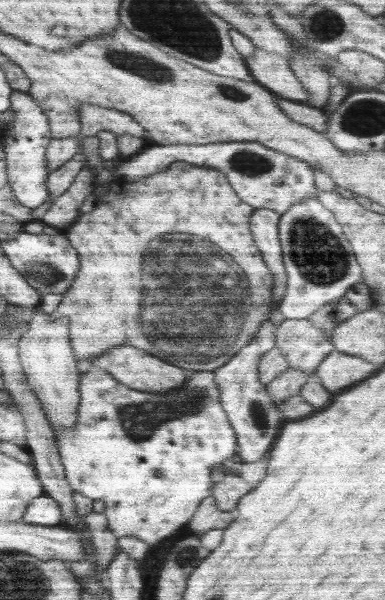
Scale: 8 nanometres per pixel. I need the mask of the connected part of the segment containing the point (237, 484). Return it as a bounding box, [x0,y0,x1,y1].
[210,474,252,511]

